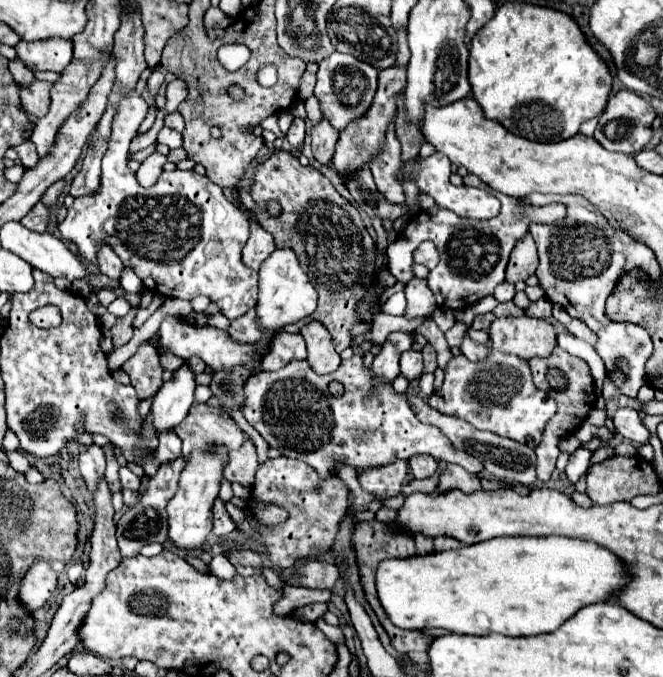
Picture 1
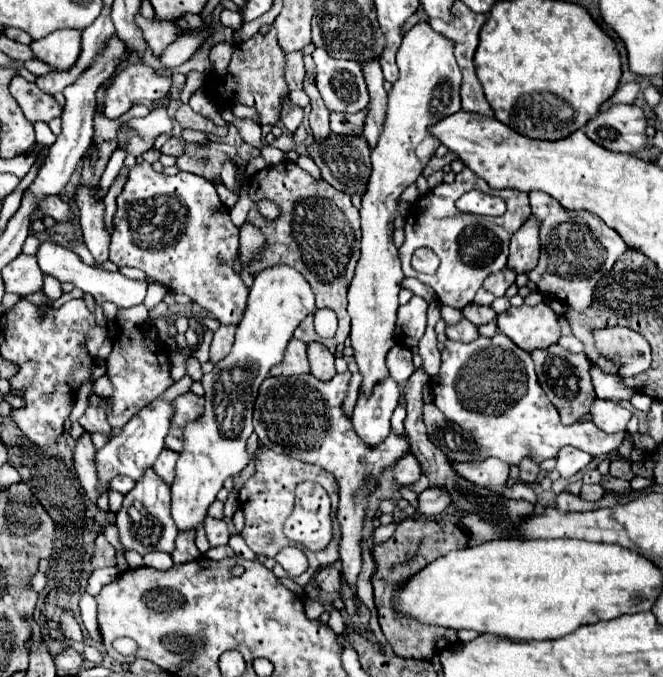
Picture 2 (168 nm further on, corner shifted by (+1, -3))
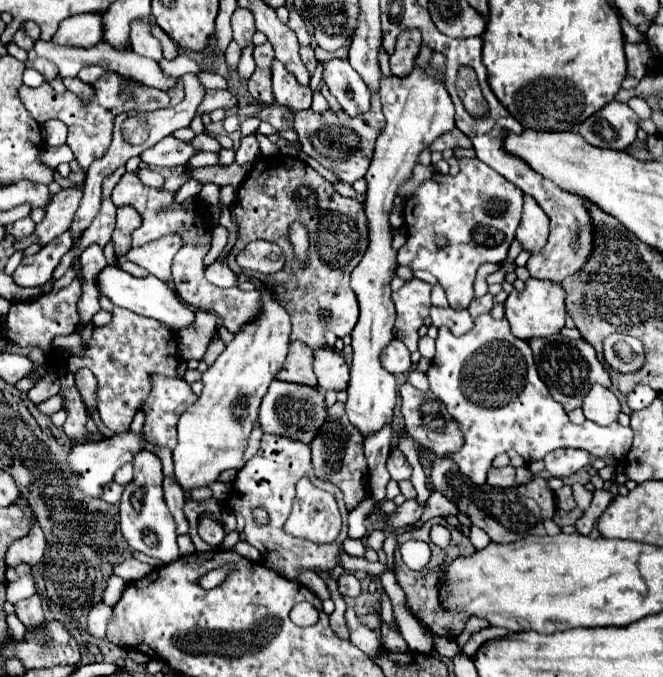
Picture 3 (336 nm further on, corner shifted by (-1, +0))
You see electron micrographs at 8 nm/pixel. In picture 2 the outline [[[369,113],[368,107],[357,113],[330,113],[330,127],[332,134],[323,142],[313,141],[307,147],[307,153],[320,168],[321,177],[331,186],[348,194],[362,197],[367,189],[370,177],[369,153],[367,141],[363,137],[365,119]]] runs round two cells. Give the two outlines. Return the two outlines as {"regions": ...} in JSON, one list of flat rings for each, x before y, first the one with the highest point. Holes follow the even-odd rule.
{"regions":[[[368,107,357,113,330,113,330,127,336,136,363,135]],[[330,134,329,138,323,142,313,141,306,151,320,168,321,177,331,186,351,195,357,194,357,196,362,197,365,194,370,177,370,149,363,135,336,136]]]}

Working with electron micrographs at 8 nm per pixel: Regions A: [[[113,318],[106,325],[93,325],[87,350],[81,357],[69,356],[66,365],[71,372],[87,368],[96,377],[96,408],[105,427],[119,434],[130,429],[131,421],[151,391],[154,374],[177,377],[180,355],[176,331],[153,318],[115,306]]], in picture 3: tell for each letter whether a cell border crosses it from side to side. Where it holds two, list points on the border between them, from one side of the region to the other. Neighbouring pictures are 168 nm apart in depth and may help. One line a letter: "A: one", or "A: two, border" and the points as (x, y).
A: one

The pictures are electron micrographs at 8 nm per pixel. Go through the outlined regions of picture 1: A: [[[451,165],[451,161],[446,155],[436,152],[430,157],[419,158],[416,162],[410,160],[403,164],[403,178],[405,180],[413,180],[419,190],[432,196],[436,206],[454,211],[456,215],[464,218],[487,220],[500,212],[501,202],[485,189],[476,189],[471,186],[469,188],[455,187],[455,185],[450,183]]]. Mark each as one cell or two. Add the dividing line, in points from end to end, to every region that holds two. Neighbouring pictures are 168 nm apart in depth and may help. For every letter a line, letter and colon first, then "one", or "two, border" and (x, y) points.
A: one

